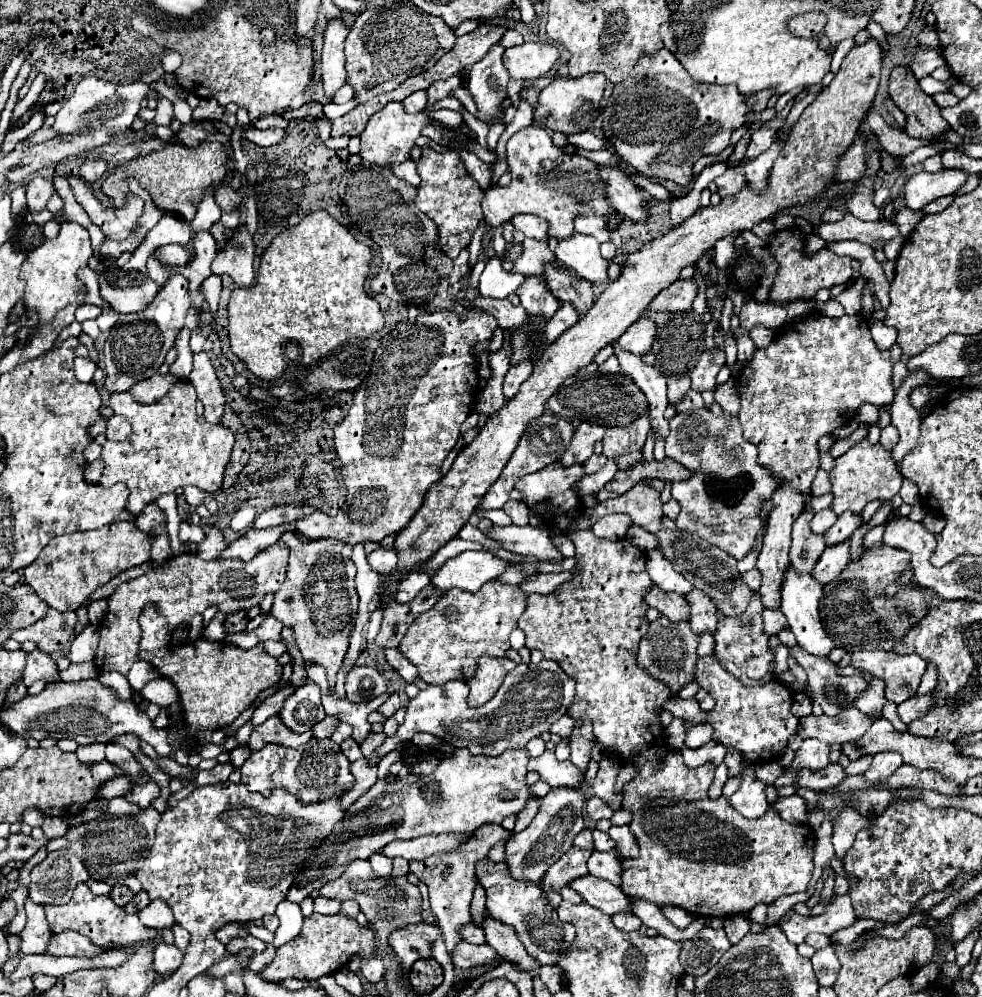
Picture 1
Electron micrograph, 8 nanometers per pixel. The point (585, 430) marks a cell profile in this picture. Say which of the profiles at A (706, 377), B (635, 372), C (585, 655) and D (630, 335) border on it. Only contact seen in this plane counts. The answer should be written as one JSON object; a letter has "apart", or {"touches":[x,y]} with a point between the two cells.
{"A":"apart","B":"apart","C":{"touches":[571,465]},"D":"apart"}

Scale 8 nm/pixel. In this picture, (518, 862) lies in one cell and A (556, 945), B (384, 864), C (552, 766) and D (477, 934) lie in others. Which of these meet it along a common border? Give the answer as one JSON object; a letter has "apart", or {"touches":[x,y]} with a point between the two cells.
{"A":{"touches":[518,879]},"B":"apart","C":{"touches":[567,787]},"D":"apart"}

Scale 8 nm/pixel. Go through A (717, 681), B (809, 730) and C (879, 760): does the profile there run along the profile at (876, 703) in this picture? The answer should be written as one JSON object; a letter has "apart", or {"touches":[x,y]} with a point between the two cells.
{"A":"apart","B":{"touches":[860,710]},"C":"apart"}

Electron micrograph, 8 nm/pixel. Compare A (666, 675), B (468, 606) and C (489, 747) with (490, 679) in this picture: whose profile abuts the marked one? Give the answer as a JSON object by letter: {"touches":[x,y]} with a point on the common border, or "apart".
{"A":"apart","B":{"touches":[477,660]},"C":{"touches":[492,697]}}

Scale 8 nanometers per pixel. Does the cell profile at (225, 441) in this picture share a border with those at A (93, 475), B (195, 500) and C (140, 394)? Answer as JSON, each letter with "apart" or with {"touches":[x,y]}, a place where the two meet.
{"A":{"touches":[103,469]},"B":{"touches":[198,488]},"C":{"touches":[154,401]}}

